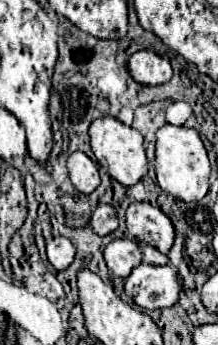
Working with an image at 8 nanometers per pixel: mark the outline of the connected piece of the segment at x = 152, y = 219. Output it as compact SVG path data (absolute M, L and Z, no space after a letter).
M133 202L125 212L125 224L131 236L167 254L173 246L175 230L171 220L149 202Z

